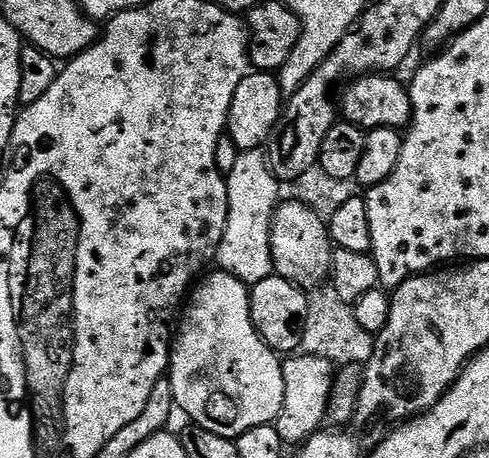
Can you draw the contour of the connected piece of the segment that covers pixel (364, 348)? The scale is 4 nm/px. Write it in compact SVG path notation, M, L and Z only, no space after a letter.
M331 284L318 286L316 290L308 291L307 324L303 332L301 350L306 354L323 356L338 367L355 366L368 362L373 354L374 335L367 332L355 320L355 312L347 300L339 297L339 292Z

